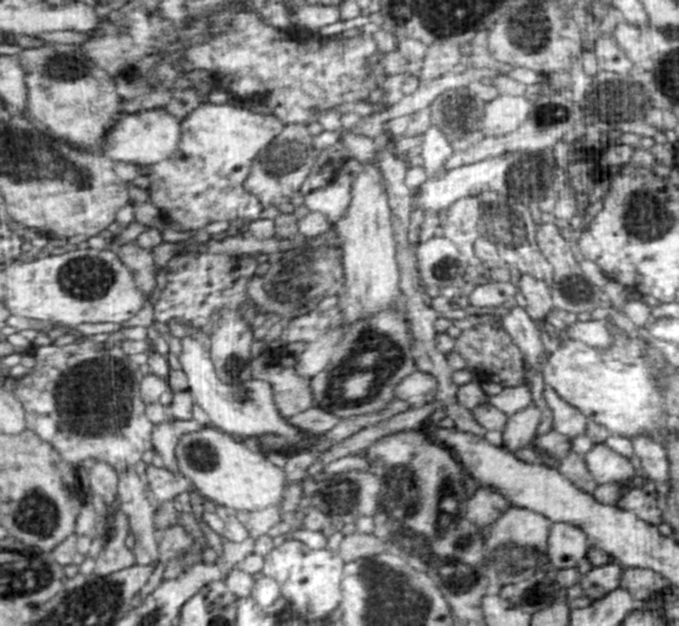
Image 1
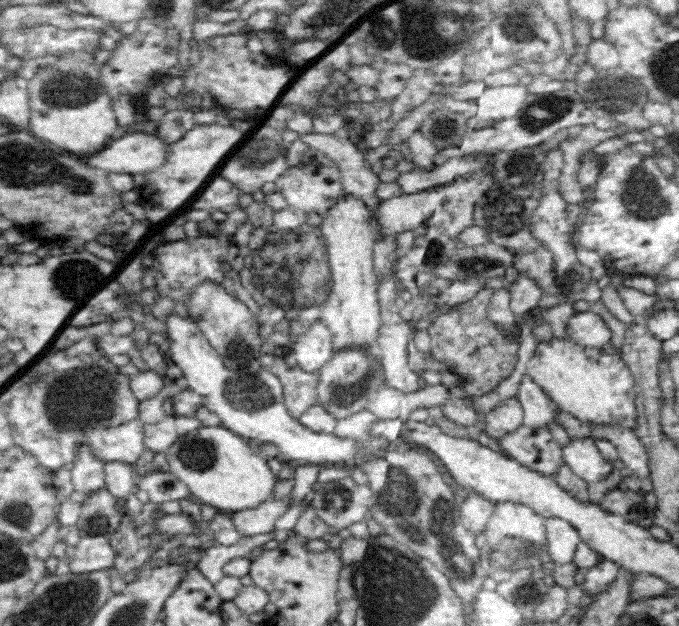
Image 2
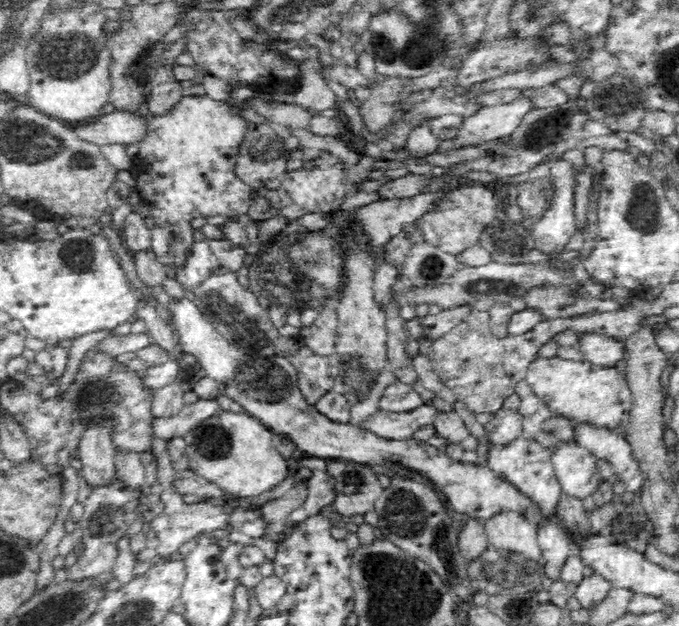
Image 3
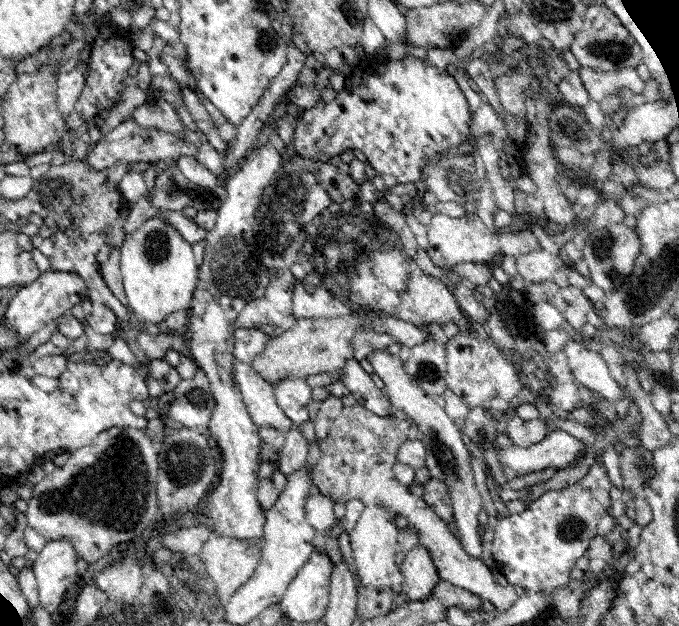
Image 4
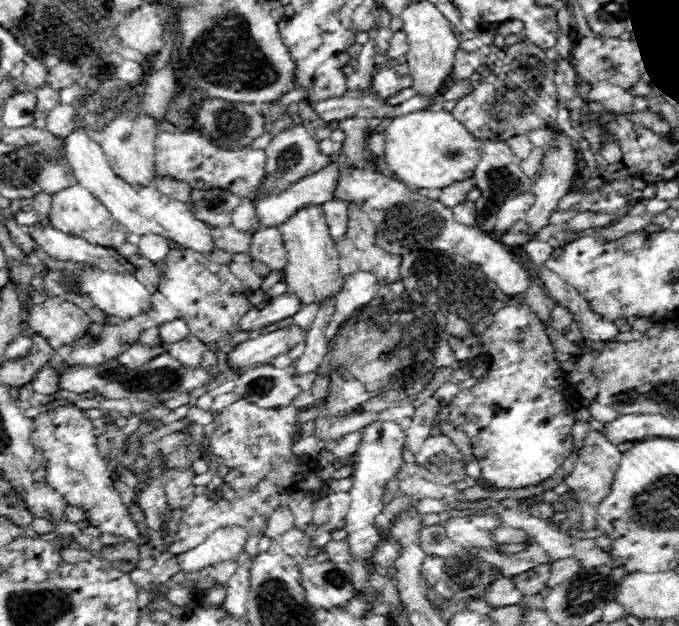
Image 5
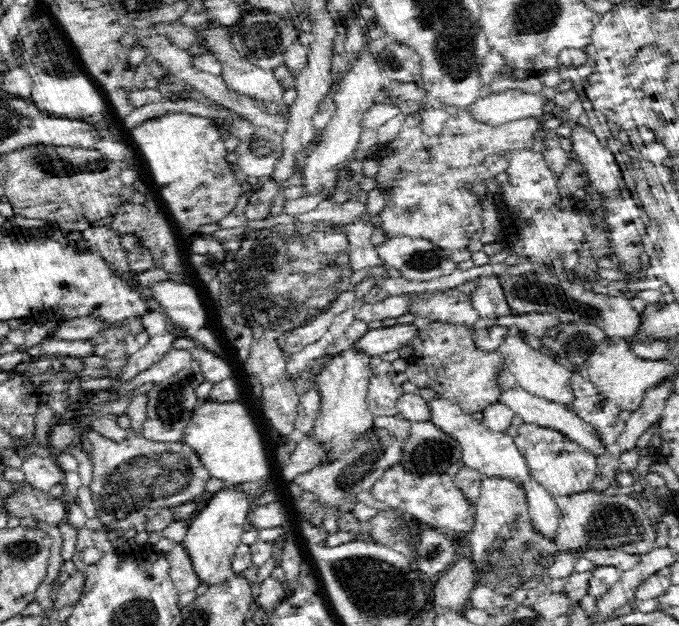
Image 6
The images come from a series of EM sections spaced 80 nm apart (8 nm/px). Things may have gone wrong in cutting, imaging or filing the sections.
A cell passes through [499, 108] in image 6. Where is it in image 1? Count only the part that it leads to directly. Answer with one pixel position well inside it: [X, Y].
[502, 115]

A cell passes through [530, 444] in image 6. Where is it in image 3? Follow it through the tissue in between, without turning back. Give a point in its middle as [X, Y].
[577, 471]

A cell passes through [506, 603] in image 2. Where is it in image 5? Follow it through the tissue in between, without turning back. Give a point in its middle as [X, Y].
[142, 31]

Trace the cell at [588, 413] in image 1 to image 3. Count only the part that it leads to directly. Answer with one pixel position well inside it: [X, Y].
[575, 389]

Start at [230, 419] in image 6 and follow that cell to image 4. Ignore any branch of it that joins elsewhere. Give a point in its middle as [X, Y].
[158, 268]

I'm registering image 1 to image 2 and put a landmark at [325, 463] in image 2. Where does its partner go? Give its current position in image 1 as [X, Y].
[329, 456]

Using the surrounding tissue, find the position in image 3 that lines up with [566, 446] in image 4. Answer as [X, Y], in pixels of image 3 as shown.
[562, 171]

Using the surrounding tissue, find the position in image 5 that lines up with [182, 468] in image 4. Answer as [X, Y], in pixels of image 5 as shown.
[229, 122]

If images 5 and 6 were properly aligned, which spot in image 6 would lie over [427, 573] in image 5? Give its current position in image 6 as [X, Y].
[301, 43]

